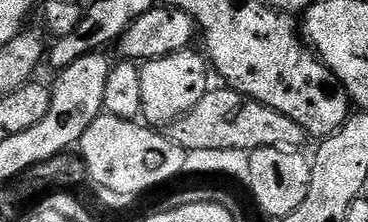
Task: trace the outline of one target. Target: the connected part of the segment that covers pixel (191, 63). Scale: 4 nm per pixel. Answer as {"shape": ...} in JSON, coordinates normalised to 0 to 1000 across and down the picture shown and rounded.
{"shape":[[[533,221],[489,225],[465,252],[443,252],[432,270],[410,270],[383,297],[378,383],[389,414],[383,532],[408,572],[448,577],[486,523],[519,505],[541,450],[573,396],[573,297],[554,239]]]}

